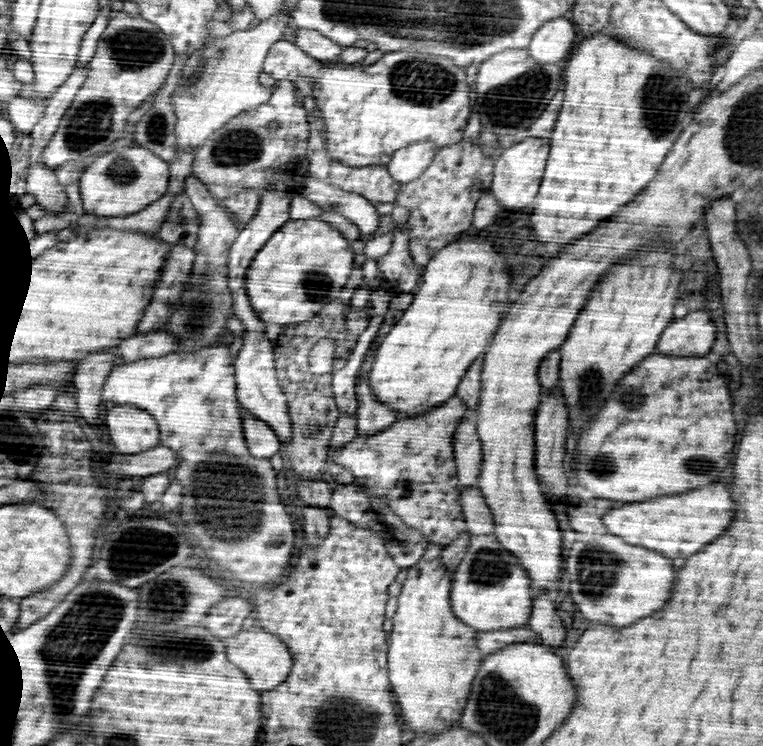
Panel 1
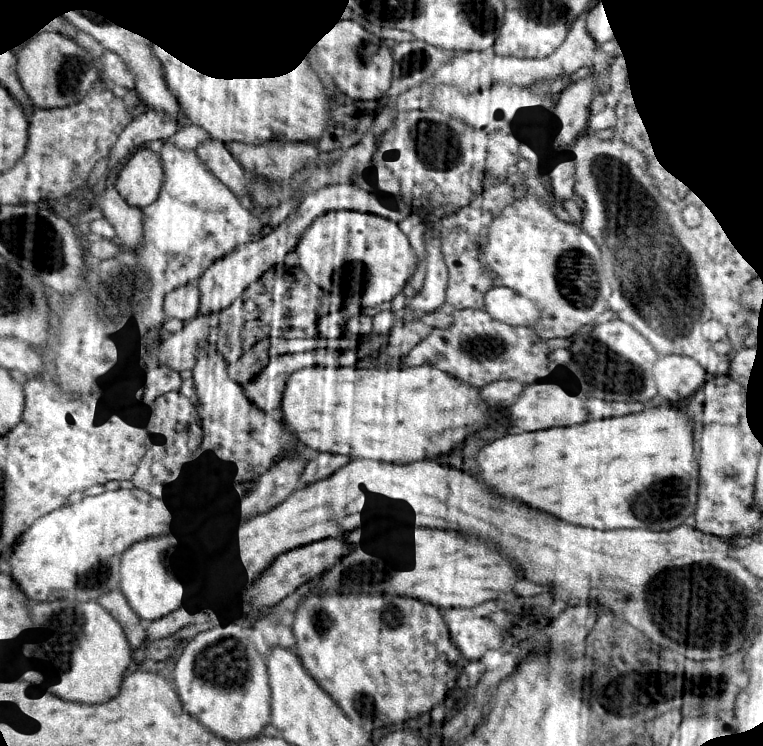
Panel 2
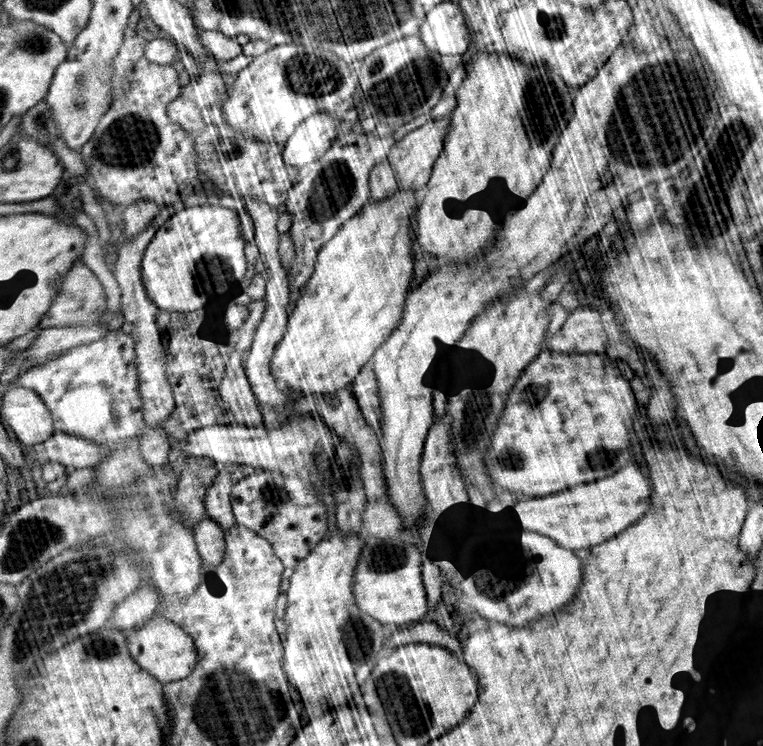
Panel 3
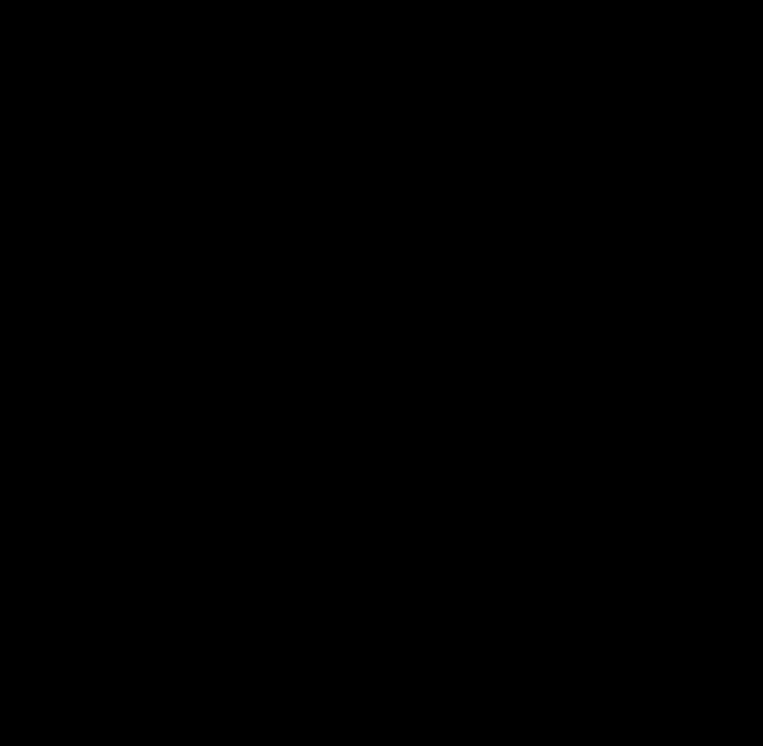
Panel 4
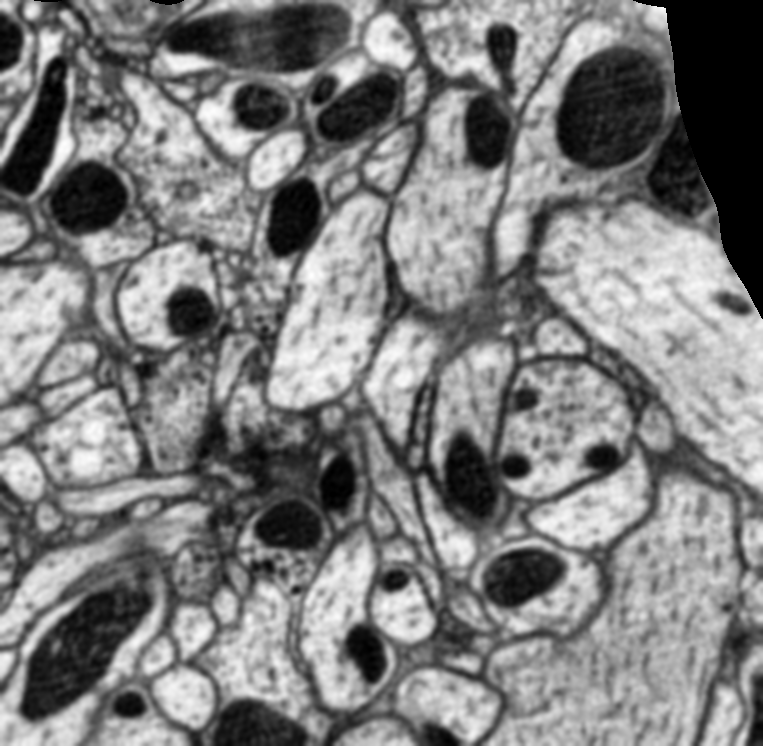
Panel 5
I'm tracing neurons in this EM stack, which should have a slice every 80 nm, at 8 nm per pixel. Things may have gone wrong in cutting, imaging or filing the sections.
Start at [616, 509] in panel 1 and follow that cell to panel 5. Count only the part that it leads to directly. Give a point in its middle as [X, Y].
[592, 518]

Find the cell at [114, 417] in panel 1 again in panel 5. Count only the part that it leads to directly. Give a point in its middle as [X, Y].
[20, 467]

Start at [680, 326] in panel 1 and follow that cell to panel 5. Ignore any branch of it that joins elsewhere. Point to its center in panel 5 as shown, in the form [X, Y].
[556, 337]

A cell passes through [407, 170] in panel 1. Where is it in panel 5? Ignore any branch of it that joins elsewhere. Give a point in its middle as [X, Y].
[282, 155]

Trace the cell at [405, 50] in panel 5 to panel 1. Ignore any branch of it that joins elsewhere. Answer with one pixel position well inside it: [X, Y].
[553, 42]

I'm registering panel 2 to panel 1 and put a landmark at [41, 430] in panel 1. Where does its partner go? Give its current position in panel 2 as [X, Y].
[94, 98]

